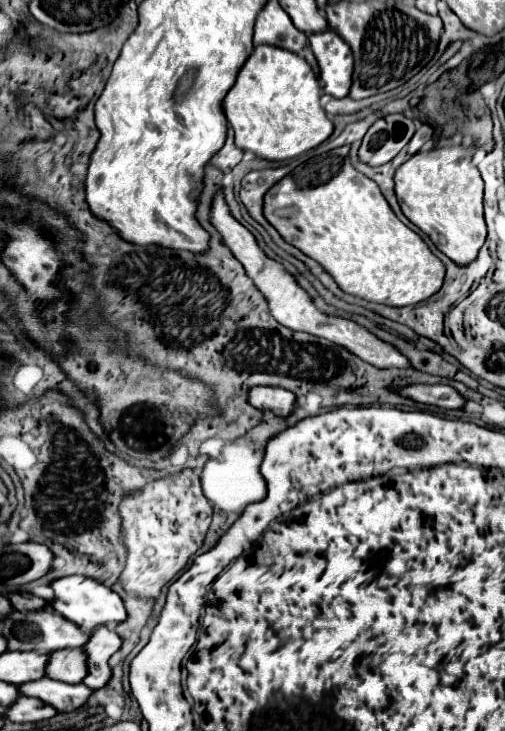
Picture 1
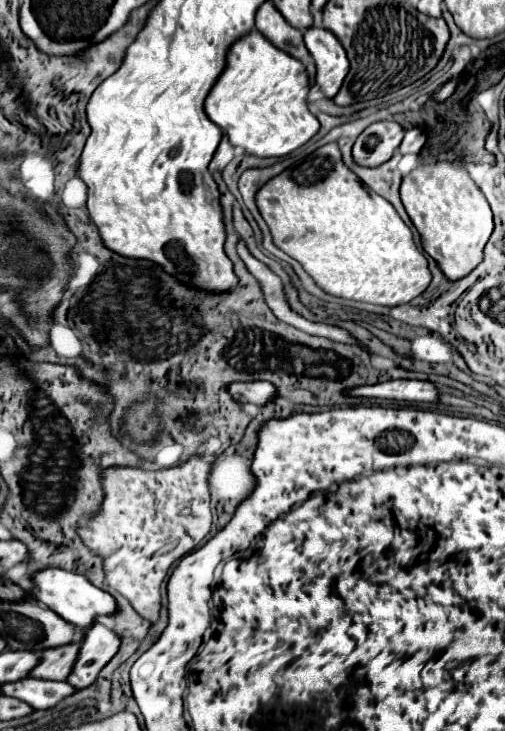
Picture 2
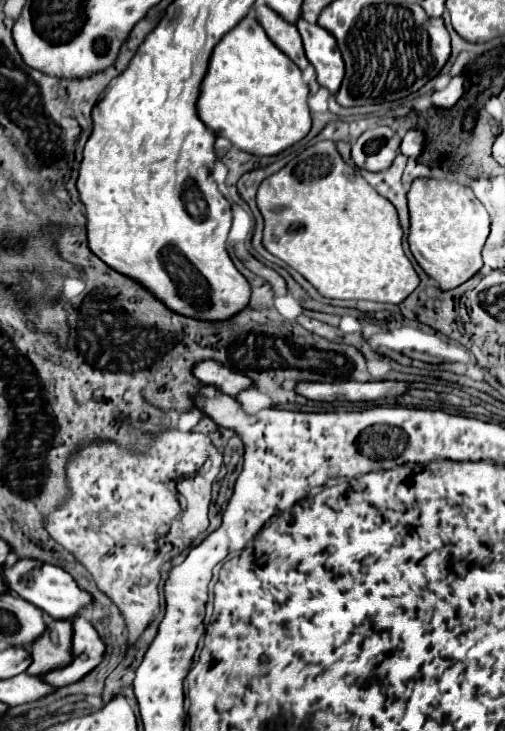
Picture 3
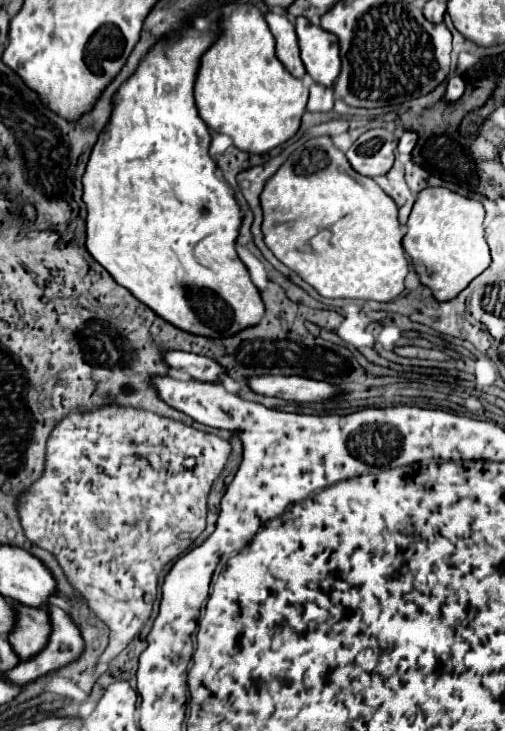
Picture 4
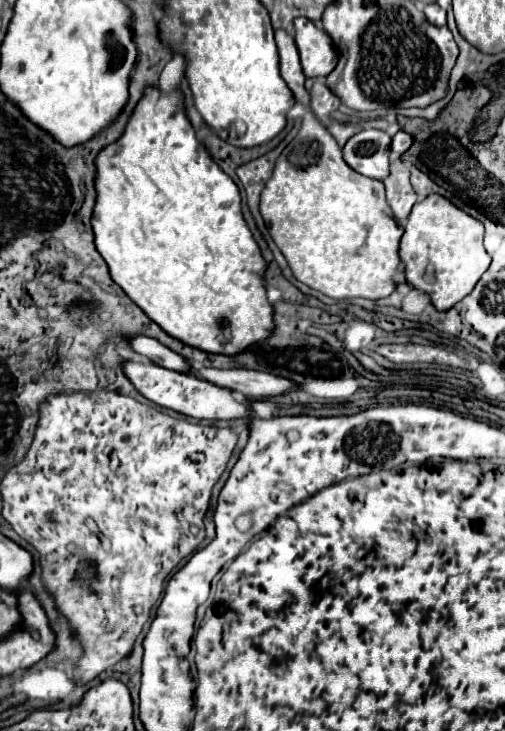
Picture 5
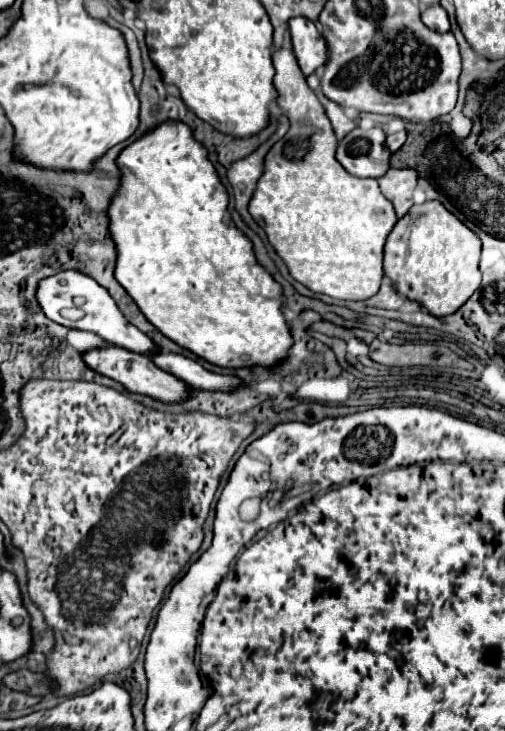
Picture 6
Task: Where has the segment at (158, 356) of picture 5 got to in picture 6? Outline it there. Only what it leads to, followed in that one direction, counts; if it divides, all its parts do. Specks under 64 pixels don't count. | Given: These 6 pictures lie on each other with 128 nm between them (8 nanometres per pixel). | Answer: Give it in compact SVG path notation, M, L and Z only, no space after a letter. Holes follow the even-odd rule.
M74 270L58 272L56 276L50 276L50 278L40 282L36 296L38 296L38 302L44 310L44 314L50 320L54 320L66 328L78 328L78 330L94 332L114 346L120 346L120 348L126 348L130 352L144 354L144 356L152 356L158 350L156 344L144 332L140 332L136 326L128 324L128 320L122 316L122 312L118 310L112 296L96 280L92 280L86 274L80 274ZM64 312L74 312L74 316L66 316Z

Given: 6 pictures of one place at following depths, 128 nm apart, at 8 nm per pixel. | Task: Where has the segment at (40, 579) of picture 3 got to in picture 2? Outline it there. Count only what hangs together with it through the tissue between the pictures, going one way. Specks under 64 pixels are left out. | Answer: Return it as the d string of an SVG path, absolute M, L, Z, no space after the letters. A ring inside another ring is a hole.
M48 568L46 570L46 586L38 586L40 590L34 592L36 600L40 600L42 604L46 604L50 610L54 610L60 618L64 618L66 622L70 622L76 628L88 628L88 624L94 624L96 616L112 616L118 608L116 608L116 600L92 586L84 576L80 574L72 574L68 570L60 570L60 568Z

